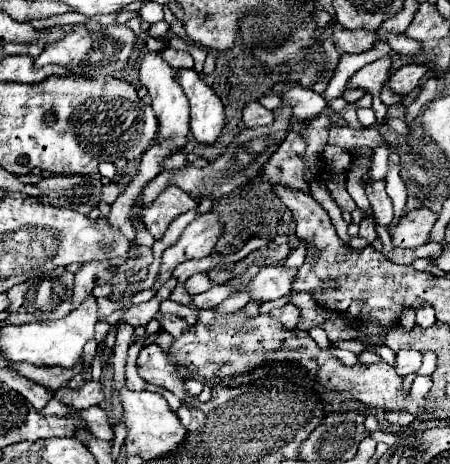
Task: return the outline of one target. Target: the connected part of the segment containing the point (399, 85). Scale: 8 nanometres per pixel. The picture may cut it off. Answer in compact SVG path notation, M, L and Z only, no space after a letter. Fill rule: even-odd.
M401 66L399 70L393 70L389 74L389 88L399 94L399 96L405 96L409 94L415 86L419 86L421 78L429 72L429 68L425 66Z

